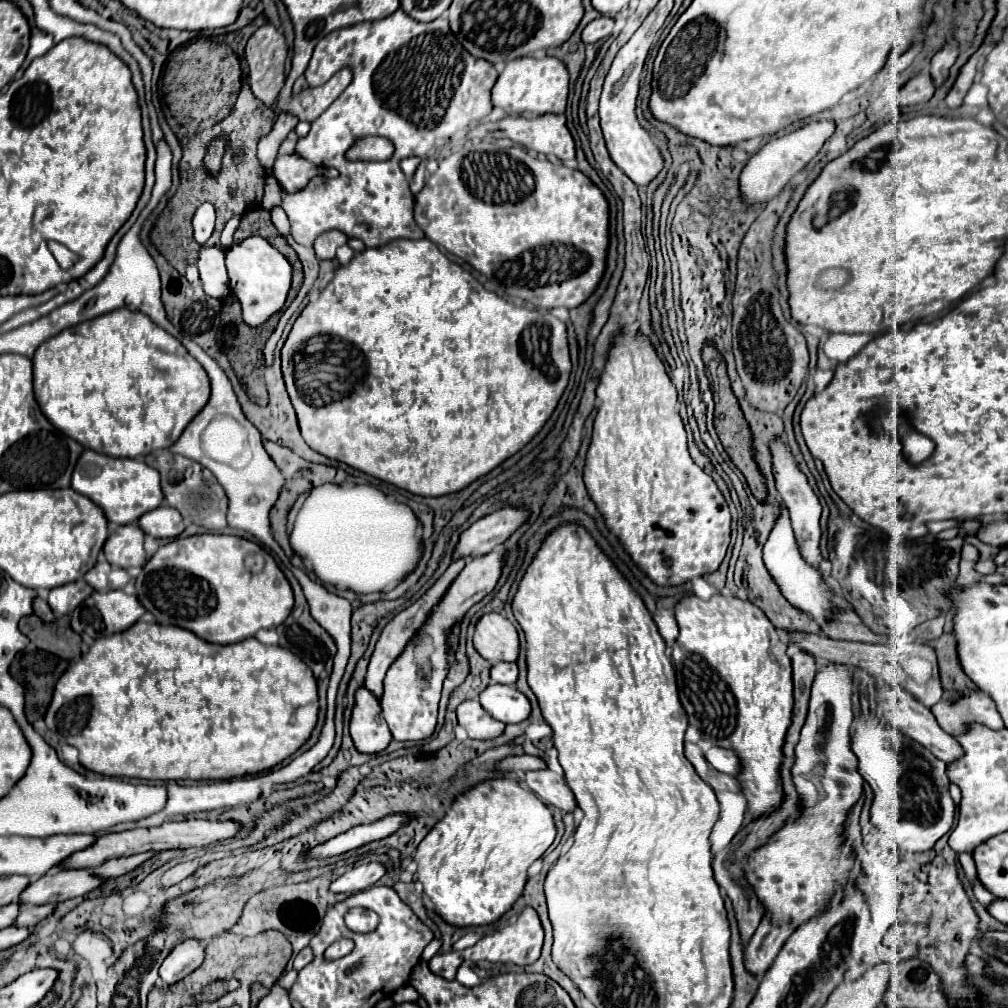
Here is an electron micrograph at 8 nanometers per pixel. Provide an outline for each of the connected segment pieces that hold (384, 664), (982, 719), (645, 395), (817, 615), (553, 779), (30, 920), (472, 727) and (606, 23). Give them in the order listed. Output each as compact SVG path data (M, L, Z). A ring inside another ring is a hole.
M460 558L460 560L454 560L450 566L448 566L448 570L438 578L438 582L422 596L422 598L418 598L412 606L408 606L406 610L402 610L400 614L396 614L388 624L386 624L386 628L382 630L382 634L380 634L380 640L376 642L376 648L374 648L374 654L372 654L372 658L370 658L370 664L368 664L368 674L366 674L366 682L364 682L364 686L378 698L378 700L382 700L382 694L384 694L384 690L382 690L382 680L384 680L384 676L386 676L386 672L388 672L388 668L392 666L392 662L406 650L406 646L410 644L410 640L418 634L418 630L426 624L426 620L430 618L430 614L432 614L432 608L444 598L444 594L448 592L448 586L454 582L454 578L460 574L460 570L464 568L464 564L466 564L466 558Z
M970 690L954 702L940 700L930 710L936 716L938 724L952 736L968 732L972 724L984 724L992 730L1004 728L994 700L982 690Z
M624 334L616 336L614 346L610 350L610 358L606 364L606 370L600 378L600 386L596 390L596 396L602 400L602 406L598 410L598 416L594 420L594 434L592 434L592 444L588 448L588 456L586 456L586 466L584 466L584 484L586 490L592 498L592 502L596 504L598 512L602 514L608 530L622 542L624 550L628 552L628 556L634 560L634 564L658 586L682 586L686 582L690 582L696 576L704 576L710 572L716 572L718 566L722 564L728 544L730 544L730 510L728 504L722 496L722 492L718 490L716 482L712 480L712 476L708 476L700 466L694 464L694 460L688 454L688 444L686 444L686 430L682 424L682 418L678 414L678 400L676 400L676 388L670 382L662 360L658 358L658 354L654 352L654 348L650 346L650 342L642 336L636 338L626 338Z
M780 510L780 518L776 520L774 530L770 532L766 544L764 544L764 564L768 568L768 572L774 576L774 580L780 586L780 592L784 594L784 598L794 604L796 608L808 612L814 620L822 622L824 614L830 614L832 608L846 608L848 610L848 602L844 598L840 598L832 586L828 584L828 580L812 566L808 566L796 546L794 540L794 532L790 528L790 520L788 520L788 510Z
M548 768L526 772L526 784L546 804L552 804L564 812L576 810L576 800L574 800L572 790L568 788L566 780L562 776L558 776L556 772L552 772Z
M44 904L44 906L24 906L24 912L20 912L20 920L16 920L16 926L36 926L50 914L54 914L56 906L54 904Z
M478 700L462 702L458 706L456 714L458 714L458 724L474 740L494 740L506 728L506 724L500 724L498 720L492 720L492 716L488 716L488 712L484 712L484 708L480 706Z
M600 16L596 20L592 20L584 32L582 32L582 42L584 44L592 44L592 42L598 42L606 36L612 34L612 28L614 28L614 18L612 16Z

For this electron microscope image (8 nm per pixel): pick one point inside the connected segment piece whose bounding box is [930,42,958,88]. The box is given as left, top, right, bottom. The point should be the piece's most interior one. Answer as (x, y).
(941, 63)

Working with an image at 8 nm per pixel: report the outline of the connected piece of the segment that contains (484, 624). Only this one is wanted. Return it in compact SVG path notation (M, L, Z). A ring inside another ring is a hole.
M490 612L484 614L476 624L474 648L490 664L516 662L520 654L520 638L514 624L508 618Z

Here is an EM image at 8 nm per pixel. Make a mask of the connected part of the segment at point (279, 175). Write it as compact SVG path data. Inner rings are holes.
M296 154L278 156L274 164L274 176L284 188L284 192L298 192L316 174L318 174L318 168L314 164L308 164L306 160L300 160L300 156Z

